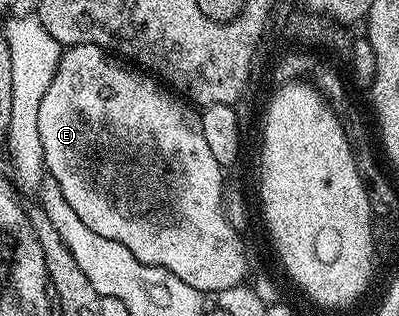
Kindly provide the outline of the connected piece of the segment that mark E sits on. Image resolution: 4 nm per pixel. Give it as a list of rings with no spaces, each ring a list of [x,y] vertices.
[[[81,43],[75,47],[65,48],[58,62],[56,73],[52,77],[52,85],[48,85],[48,93],[44,93],[44,101],[40,101],[38,128],[40,129],[40,145],[46,158],[45,170],[49,178],[56,180],[60,185],[60,193],[64,193],[64,201],[72,205],[76,217],[80,217],[80,221],[84,221],[84,225],[88,225],[92,233],[100,233],[100,237],[108,237],[108,241],[120,241],[120,245],[124,245],[124,249],[128,249],[140,262],[168,269],[176,273],[176,277],[180,277],[184,285],[192,285],[192,289],[203,293],[209,293],[209,291],[217,293],[224,289],[243,286],[247,282],[247,244],[239,228],[231,220],[226,219],[222,212],[224,169],[216,161],[216,157],[212,157],[208,144],[202,140],[201,122],[196,121],[195,116],[193,119],[192,116],[187,115],[192,110],[191,104],[186,101],[180,101],[178,104],[172,97],[174,97],[173,92],[163,86],[155,76],[127,65],[121,58],[115,57],[111,52],[100,49],[96,45]]]

